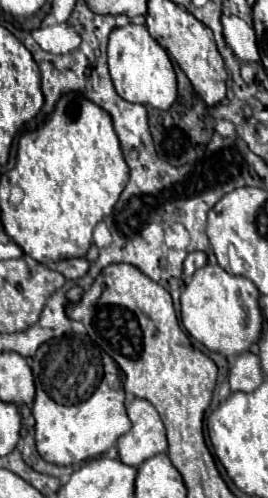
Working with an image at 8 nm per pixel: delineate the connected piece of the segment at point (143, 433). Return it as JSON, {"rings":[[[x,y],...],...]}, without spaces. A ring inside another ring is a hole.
{"rings":[[[134,399],[126,411],[132,429],[118,439],[118,453],[122,463],[138,467],[142,461],[166,451],[166,431],[158,411],[148,401]]]}

